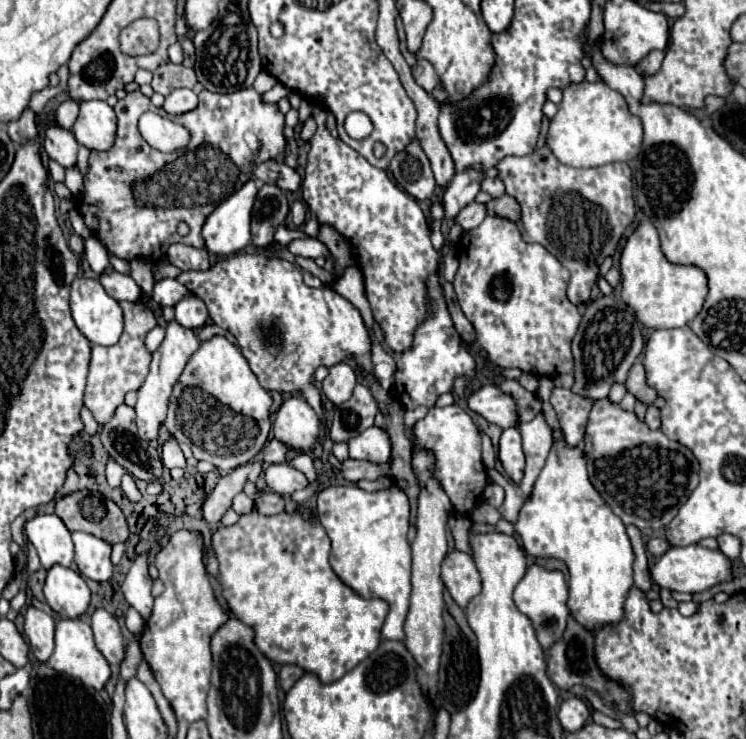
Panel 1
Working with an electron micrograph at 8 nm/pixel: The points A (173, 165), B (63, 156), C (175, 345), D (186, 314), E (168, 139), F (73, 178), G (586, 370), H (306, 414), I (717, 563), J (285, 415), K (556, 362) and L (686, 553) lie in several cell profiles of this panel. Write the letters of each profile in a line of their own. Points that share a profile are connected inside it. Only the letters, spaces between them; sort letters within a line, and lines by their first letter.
A
B
C
D
E
F
G
H J
I L
K

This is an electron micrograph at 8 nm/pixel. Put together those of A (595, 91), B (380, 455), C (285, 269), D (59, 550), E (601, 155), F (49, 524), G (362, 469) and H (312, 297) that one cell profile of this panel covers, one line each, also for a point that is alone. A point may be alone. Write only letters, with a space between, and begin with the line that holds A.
A E
B
C H
D F
G

